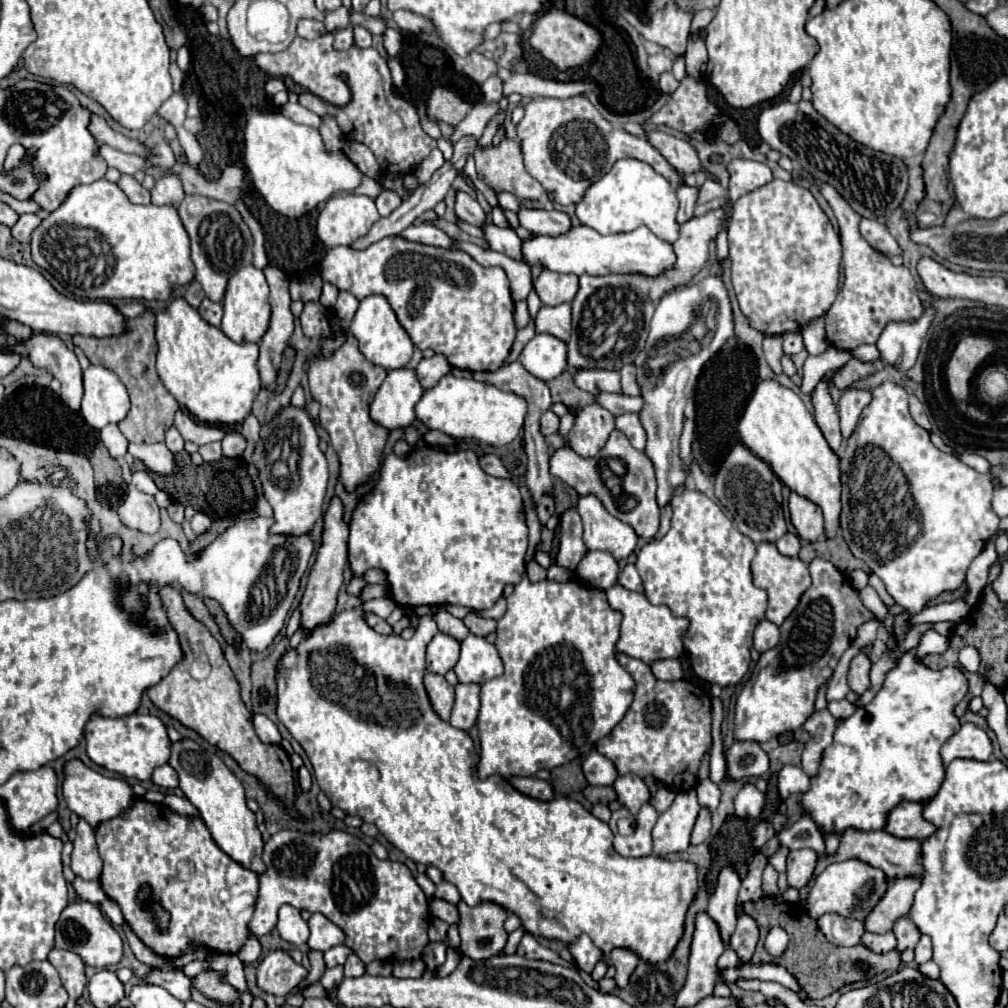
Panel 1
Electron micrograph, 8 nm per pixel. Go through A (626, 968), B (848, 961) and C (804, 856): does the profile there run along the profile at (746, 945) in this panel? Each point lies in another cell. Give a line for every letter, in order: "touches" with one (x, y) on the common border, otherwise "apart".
A: apart
B: touches (757, 928)
C: apart

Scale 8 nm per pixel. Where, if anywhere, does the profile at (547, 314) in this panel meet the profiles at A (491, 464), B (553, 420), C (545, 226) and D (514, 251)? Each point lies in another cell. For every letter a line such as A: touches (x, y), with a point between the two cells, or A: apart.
A: apart
B: apart
C: apart
D: apart

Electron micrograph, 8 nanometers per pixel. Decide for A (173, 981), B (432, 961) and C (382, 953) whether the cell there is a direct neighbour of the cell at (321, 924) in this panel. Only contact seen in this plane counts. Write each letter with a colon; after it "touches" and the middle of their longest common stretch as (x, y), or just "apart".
A: apart
B: apart
C: touches (332, 922)

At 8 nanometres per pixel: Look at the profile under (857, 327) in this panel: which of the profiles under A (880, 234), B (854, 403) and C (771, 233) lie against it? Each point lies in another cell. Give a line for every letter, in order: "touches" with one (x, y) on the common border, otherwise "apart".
A: touches (869, 243)
B: apart
C: touches (840, 273)

